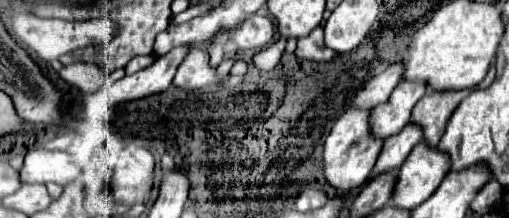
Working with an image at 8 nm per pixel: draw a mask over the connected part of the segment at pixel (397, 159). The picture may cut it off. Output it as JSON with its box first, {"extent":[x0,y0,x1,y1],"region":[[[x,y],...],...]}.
{"extent":[367,124,421,180],"region":[[[407,124],[397,136],[391,136],[389,140],[385,140],[379,152],[379,158],[375,162],[375,168],[371,170],[367,180],[373,180],[385,172],[395,172],[397,168],[401,168],[405,156],[409,156],[413,146],[419,142],[421,142],[421,132],[417,132],[413,124]]]}

